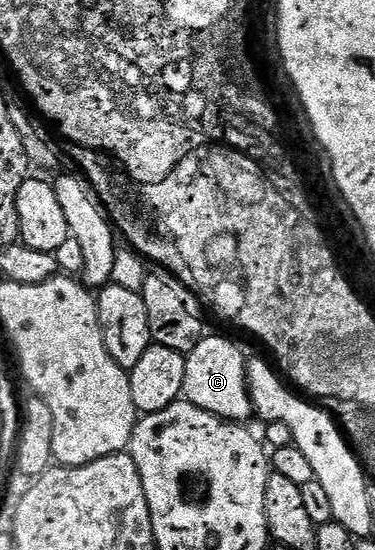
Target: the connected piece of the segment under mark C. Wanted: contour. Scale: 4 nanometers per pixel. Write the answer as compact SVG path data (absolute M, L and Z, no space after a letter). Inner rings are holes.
M204 335L202 342L186 353L183 396L193 406L222 420L247 422L252 419L251 390L247 387L248 357L231 340L223 336Z

